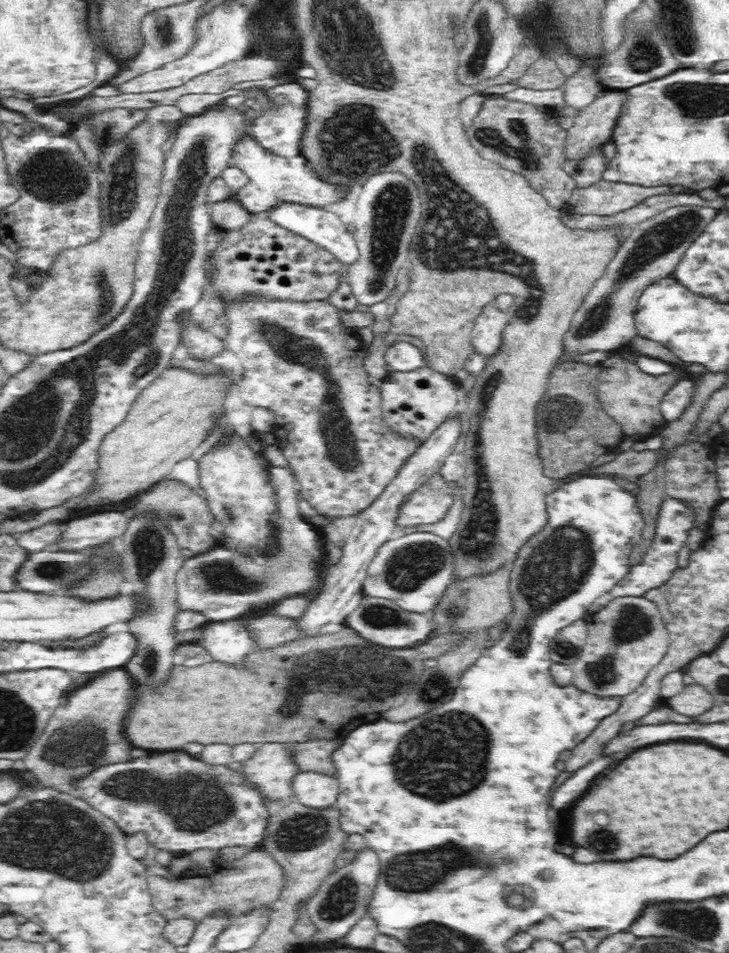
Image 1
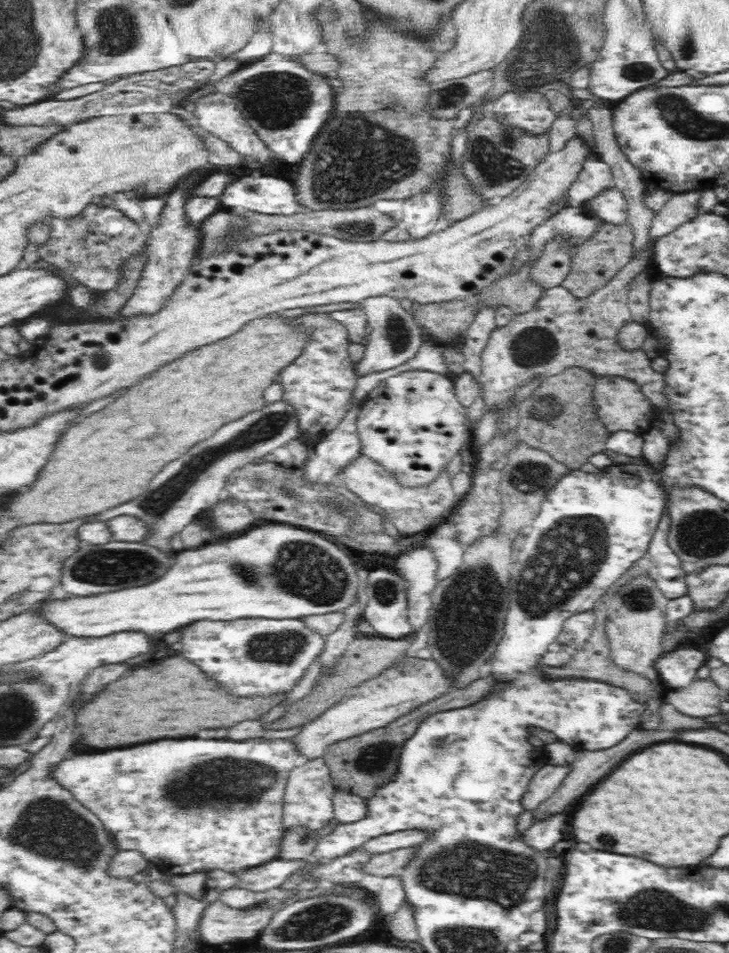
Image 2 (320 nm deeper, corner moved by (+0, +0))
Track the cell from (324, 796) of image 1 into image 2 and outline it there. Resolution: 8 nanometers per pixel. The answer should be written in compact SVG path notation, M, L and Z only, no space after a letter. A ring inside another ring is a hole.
M334 788L331 794L331 810L333 810L332 822L328 823L326 827L316 830L320 840L330 834L334 828L357 822L366 816L364 799L347 790L338 788Z

